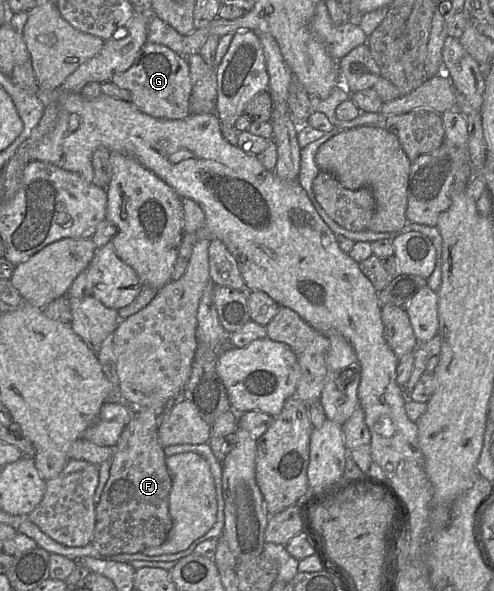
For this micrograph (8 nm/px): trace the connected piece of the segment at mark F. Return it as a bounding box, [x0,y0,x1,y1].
[91,400,178,556]

